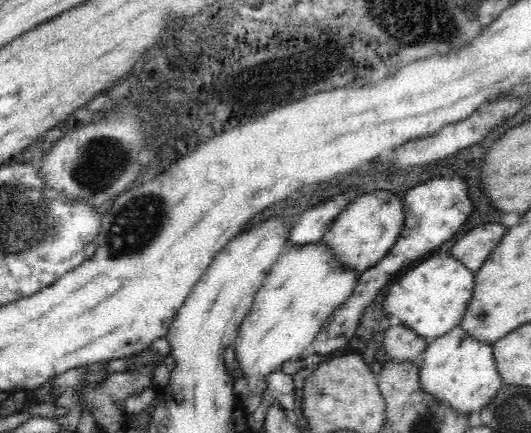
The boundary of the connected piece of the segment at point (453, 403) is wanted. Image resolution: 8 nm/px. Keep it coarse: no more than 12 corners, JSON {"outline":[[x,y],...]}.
{"outline":[[459,326],[429,342],[426,395],[467,417],[504,387],[489,343]]}

